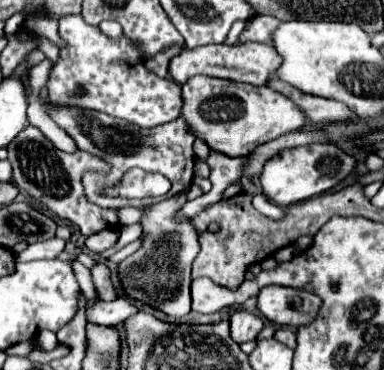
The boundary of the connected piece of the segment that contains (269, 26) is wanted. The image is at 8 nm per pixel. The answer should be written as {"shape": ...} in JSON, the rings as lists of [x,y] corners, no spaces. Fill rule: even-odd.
{"shape":[[[256,16],[250,24],[246,24],[240,34],[240,42],[270,42],[270,36],[278,24],[280,20],[274,20],[274,16]]]}

